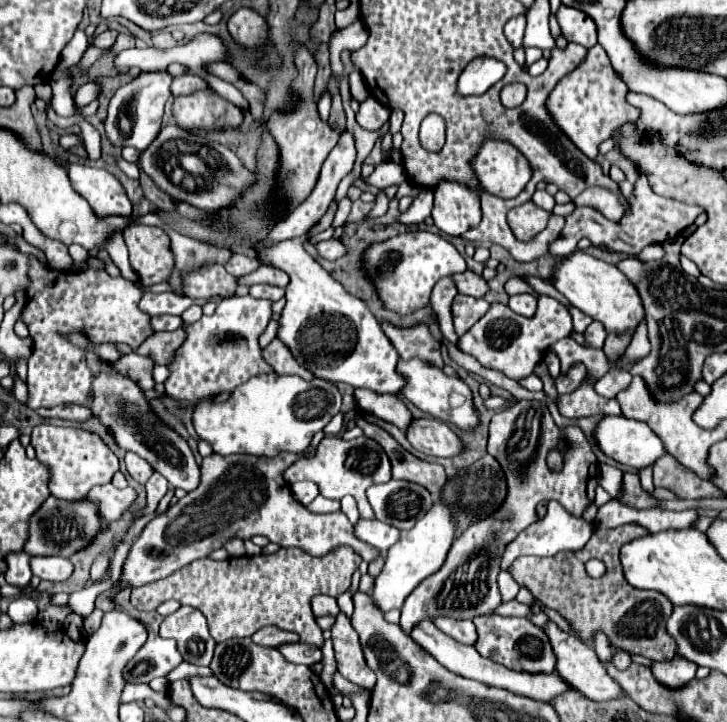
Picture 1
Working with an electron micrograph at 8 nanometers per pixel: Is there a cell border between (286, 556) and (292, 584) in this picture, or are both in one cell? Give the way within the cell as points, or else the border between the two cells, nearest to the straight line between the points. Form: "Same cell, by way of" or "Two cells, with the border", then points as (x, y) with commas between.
Same cell, by way of (293, 570)

